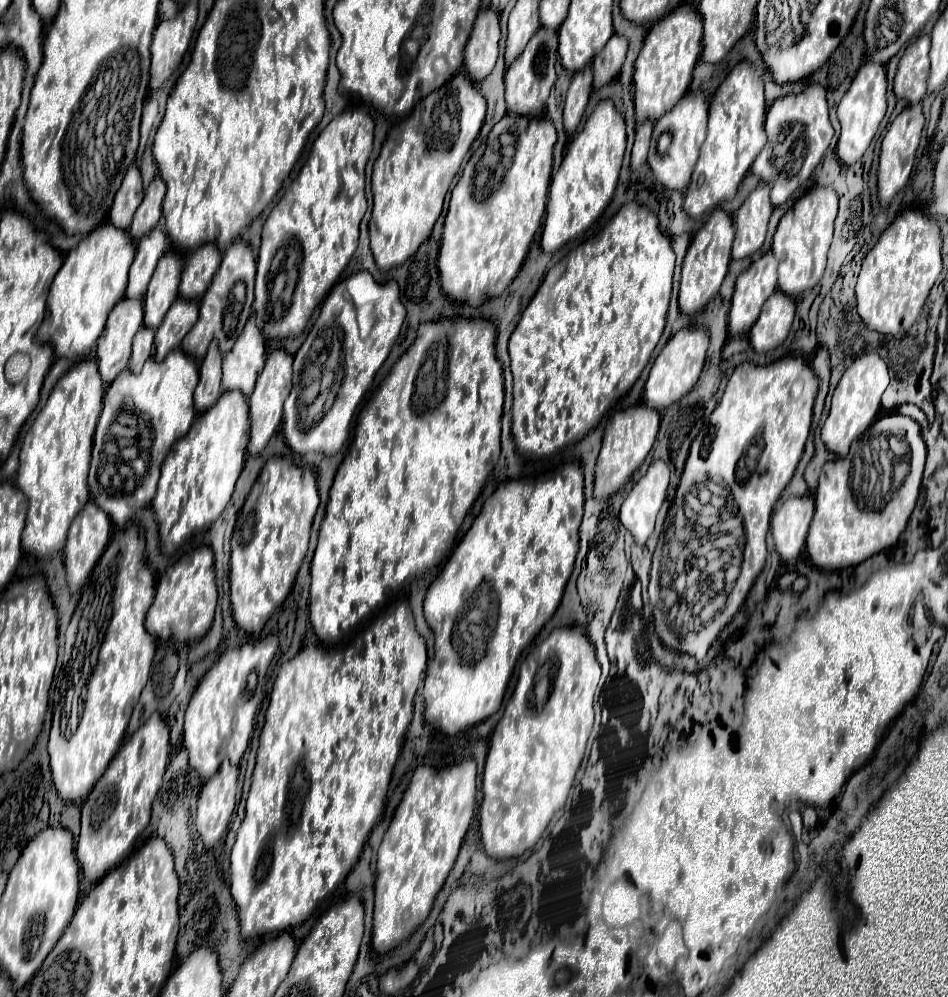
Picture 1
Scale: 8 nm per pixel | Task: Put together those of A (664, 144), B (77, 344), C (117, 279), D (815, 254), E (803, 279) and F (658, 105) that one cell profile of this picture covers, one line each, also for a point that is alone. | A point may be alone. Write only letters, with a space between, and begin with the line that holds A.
A
B C
D E
F

